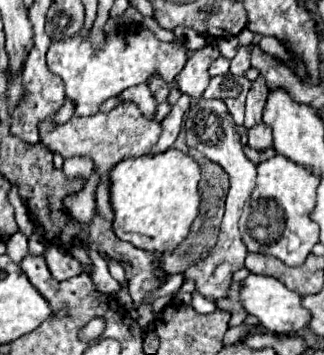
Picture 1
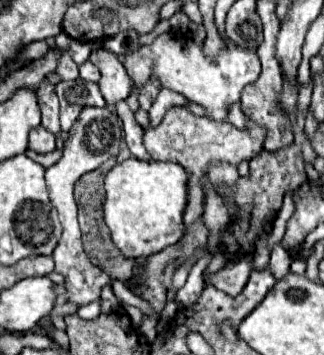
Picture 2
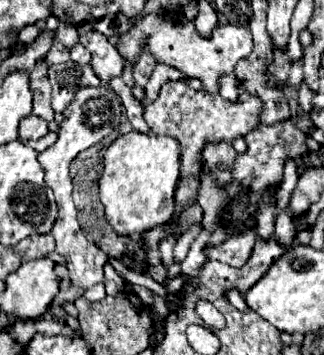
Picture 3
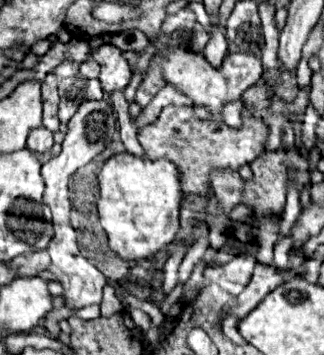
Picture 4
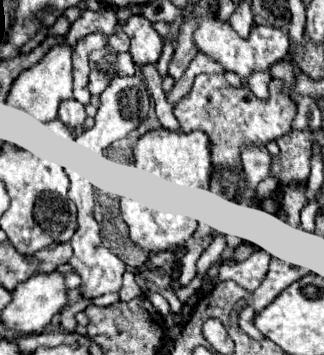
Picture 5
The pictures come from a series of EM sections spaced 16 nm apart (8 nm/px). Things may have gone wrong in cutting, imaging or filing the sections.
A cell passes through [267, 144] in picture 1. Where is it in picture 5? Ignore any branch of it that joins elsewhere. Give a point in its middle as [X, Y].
[73, 116]

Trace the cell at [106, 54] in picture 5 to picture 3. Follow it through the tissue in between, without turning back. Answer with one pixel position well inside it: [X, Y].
[69, 77]

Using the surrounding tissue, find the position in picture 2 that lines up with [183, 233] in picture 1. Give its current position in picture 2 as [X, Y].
[116, 239]

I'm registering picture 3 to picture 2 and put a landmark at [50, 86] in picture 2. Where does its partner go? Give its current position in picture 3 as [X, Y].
[41, 70]

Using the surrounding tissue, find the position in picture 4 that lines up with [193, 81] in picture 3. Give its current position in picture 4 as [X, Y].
[198, 110]

